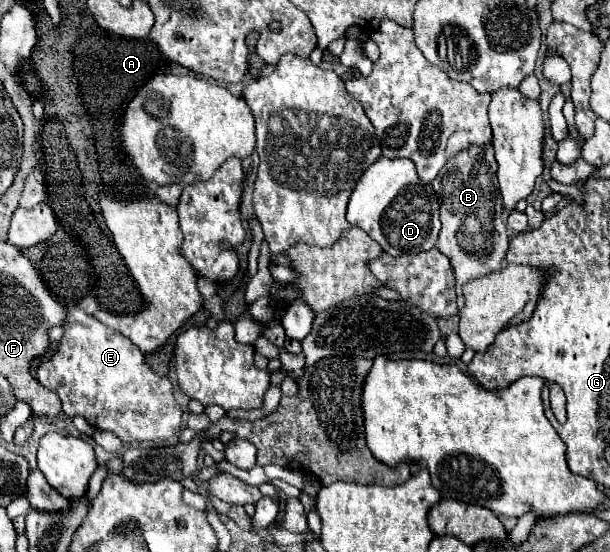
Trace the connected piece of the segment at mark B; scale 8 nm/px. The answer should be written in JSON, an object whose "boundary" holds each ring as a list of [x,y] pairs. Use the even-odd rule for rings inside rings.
{"boundary":[[[472,144],[466,150],[450,156],[438,176],[430,182],[440,202],[442,230],[438,236],[438,250],[452,262],[456,274],[456,290],[468,280],[498,272],[506,264],[508,234],[502,222],[502,198],[498,196],[494,146]]]}

